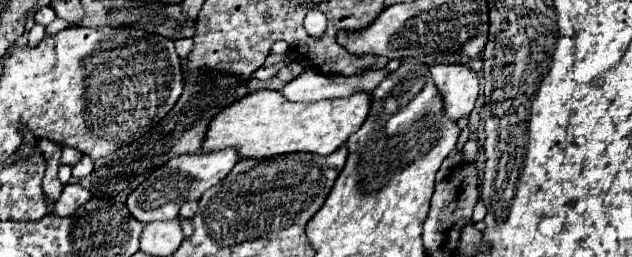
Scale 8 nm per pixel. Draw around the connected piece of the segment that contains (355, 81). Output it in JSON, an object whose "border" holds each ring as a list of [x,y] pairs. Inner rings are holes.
{"border":[[[306,69],[302,75],[286,83],[282,95],[290,101],[320,101],[334,97],[348,97],[358,91],[372,93],[380,81],[388,77],[386,69],[370,69],[354,77],[326,77],[318,71]]]}

